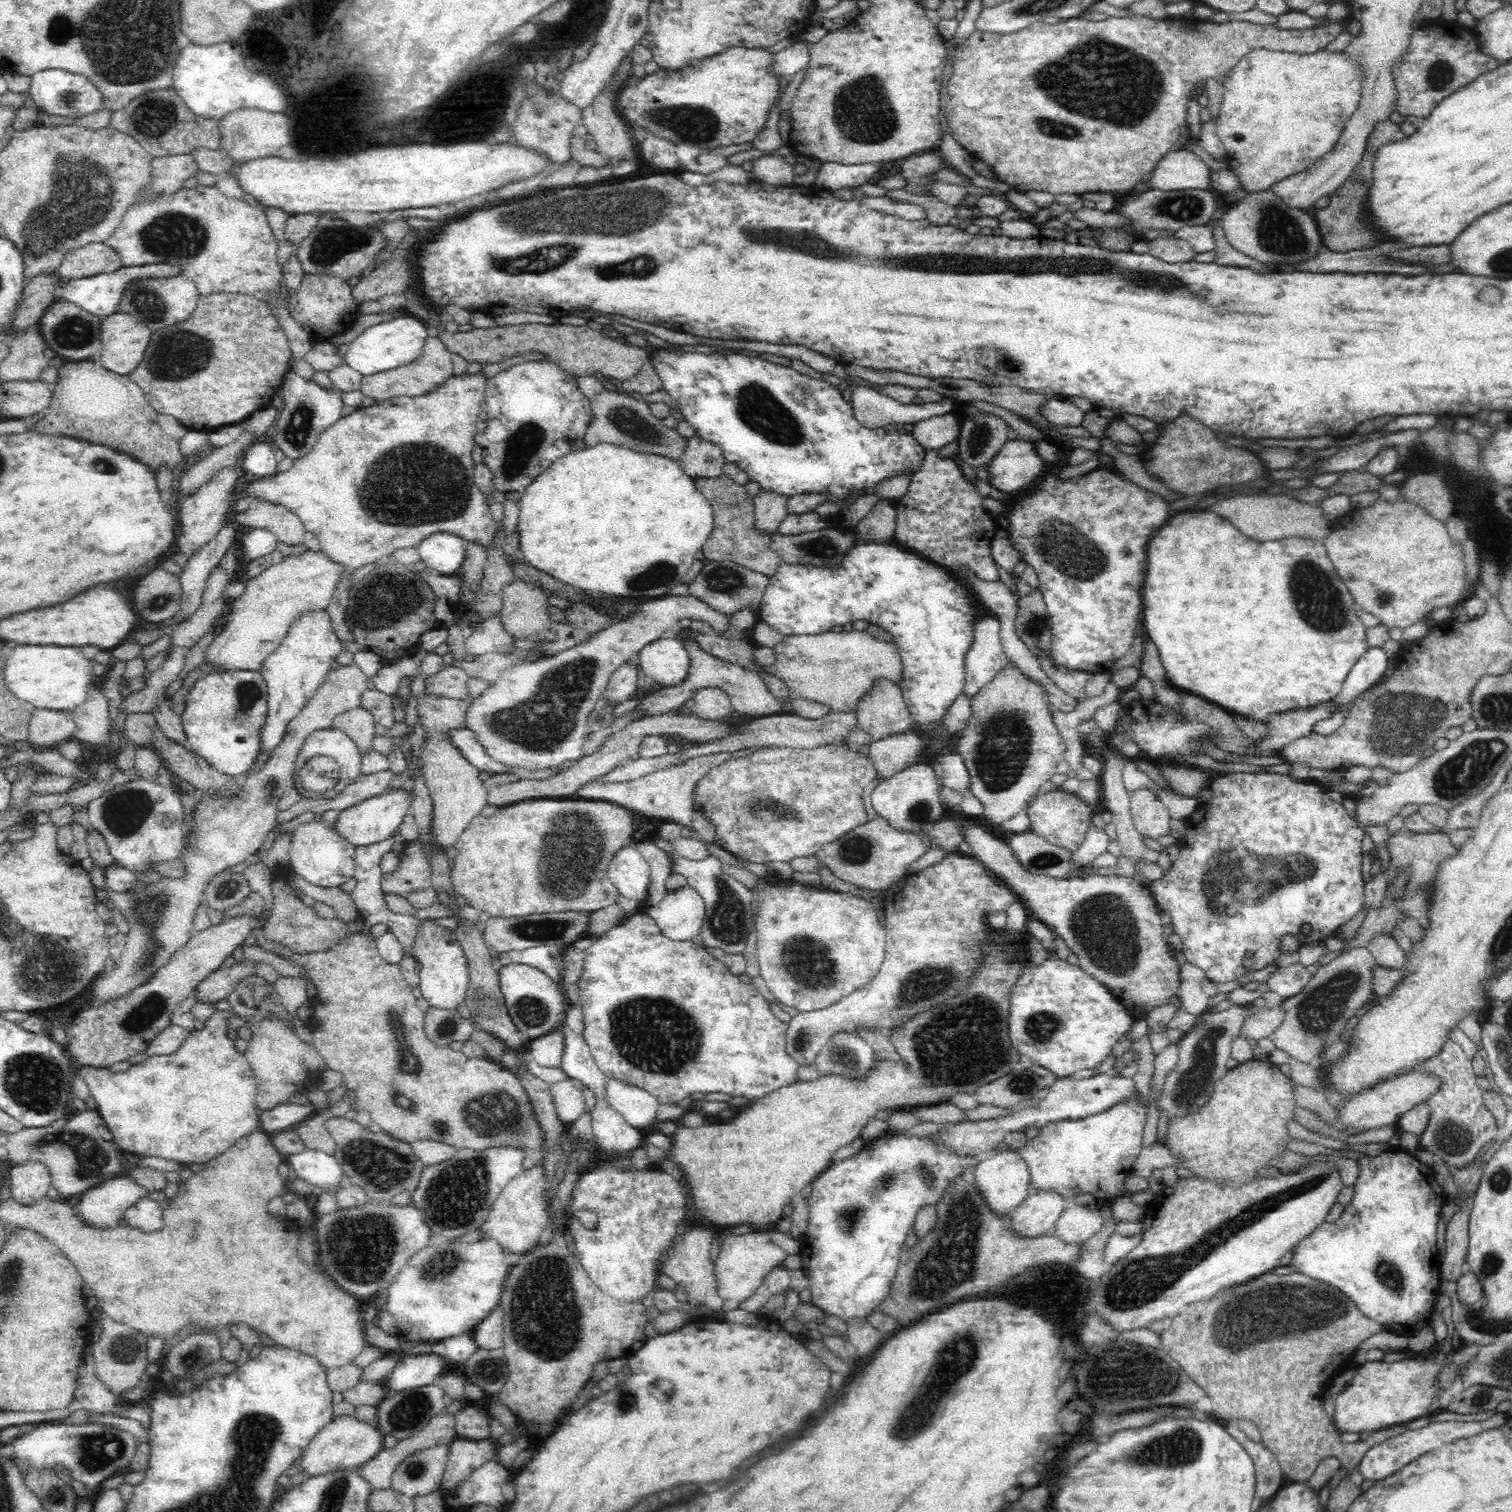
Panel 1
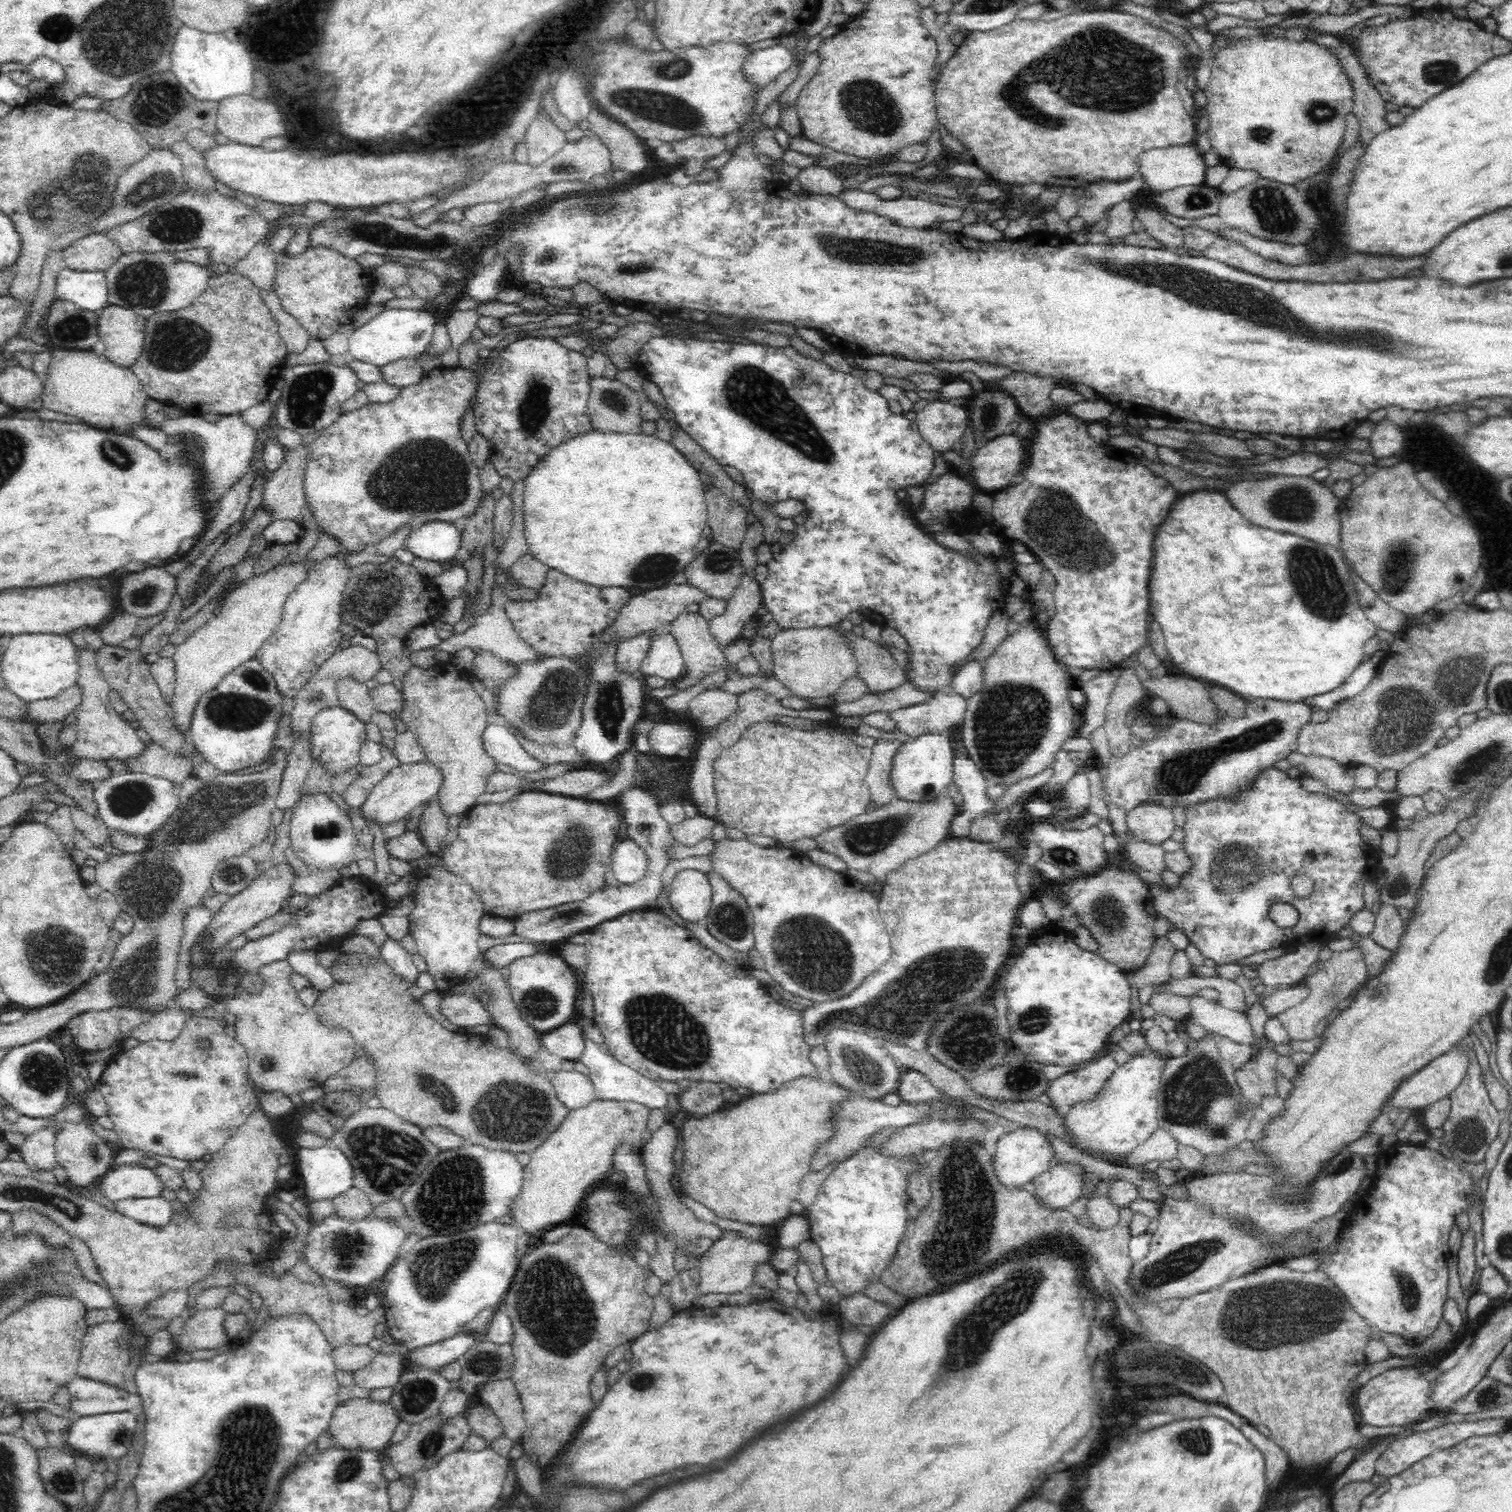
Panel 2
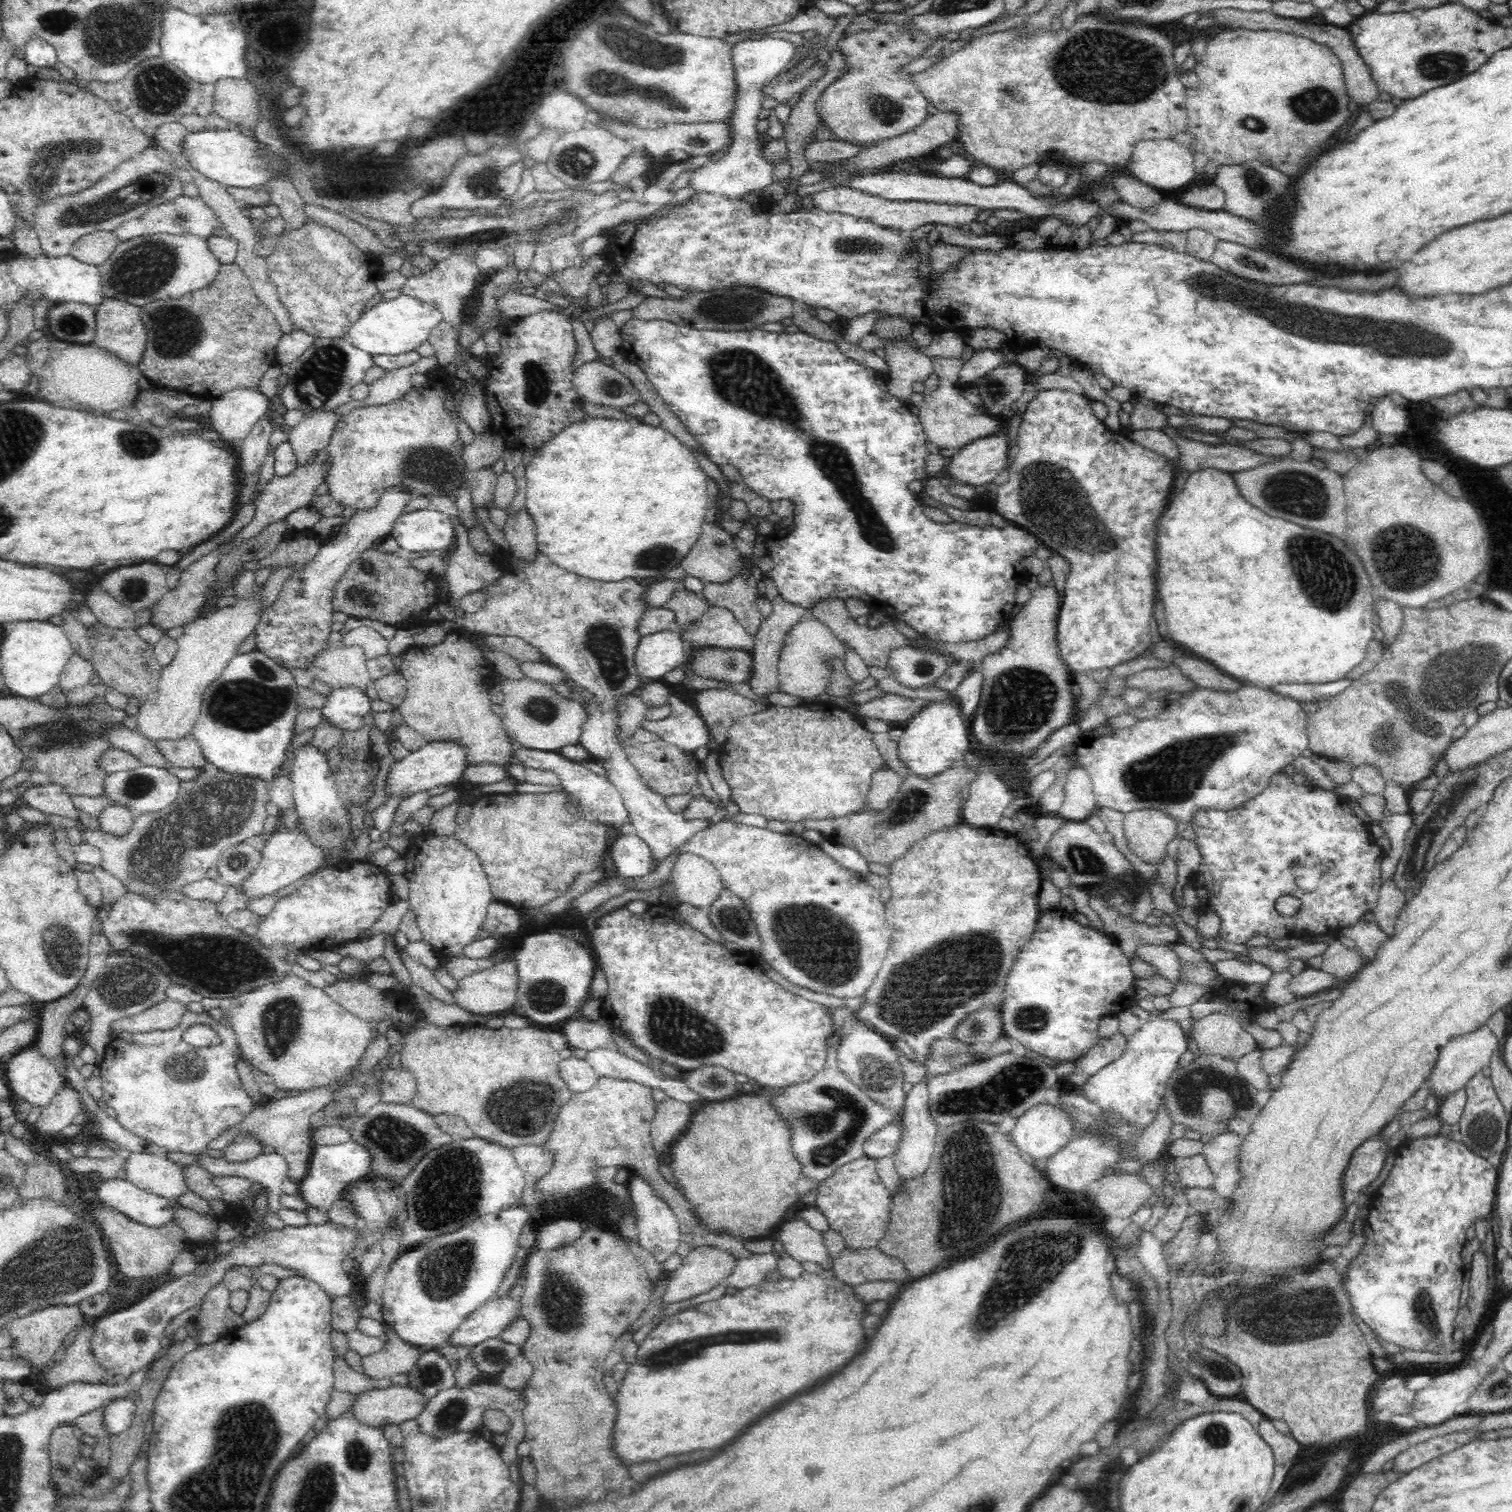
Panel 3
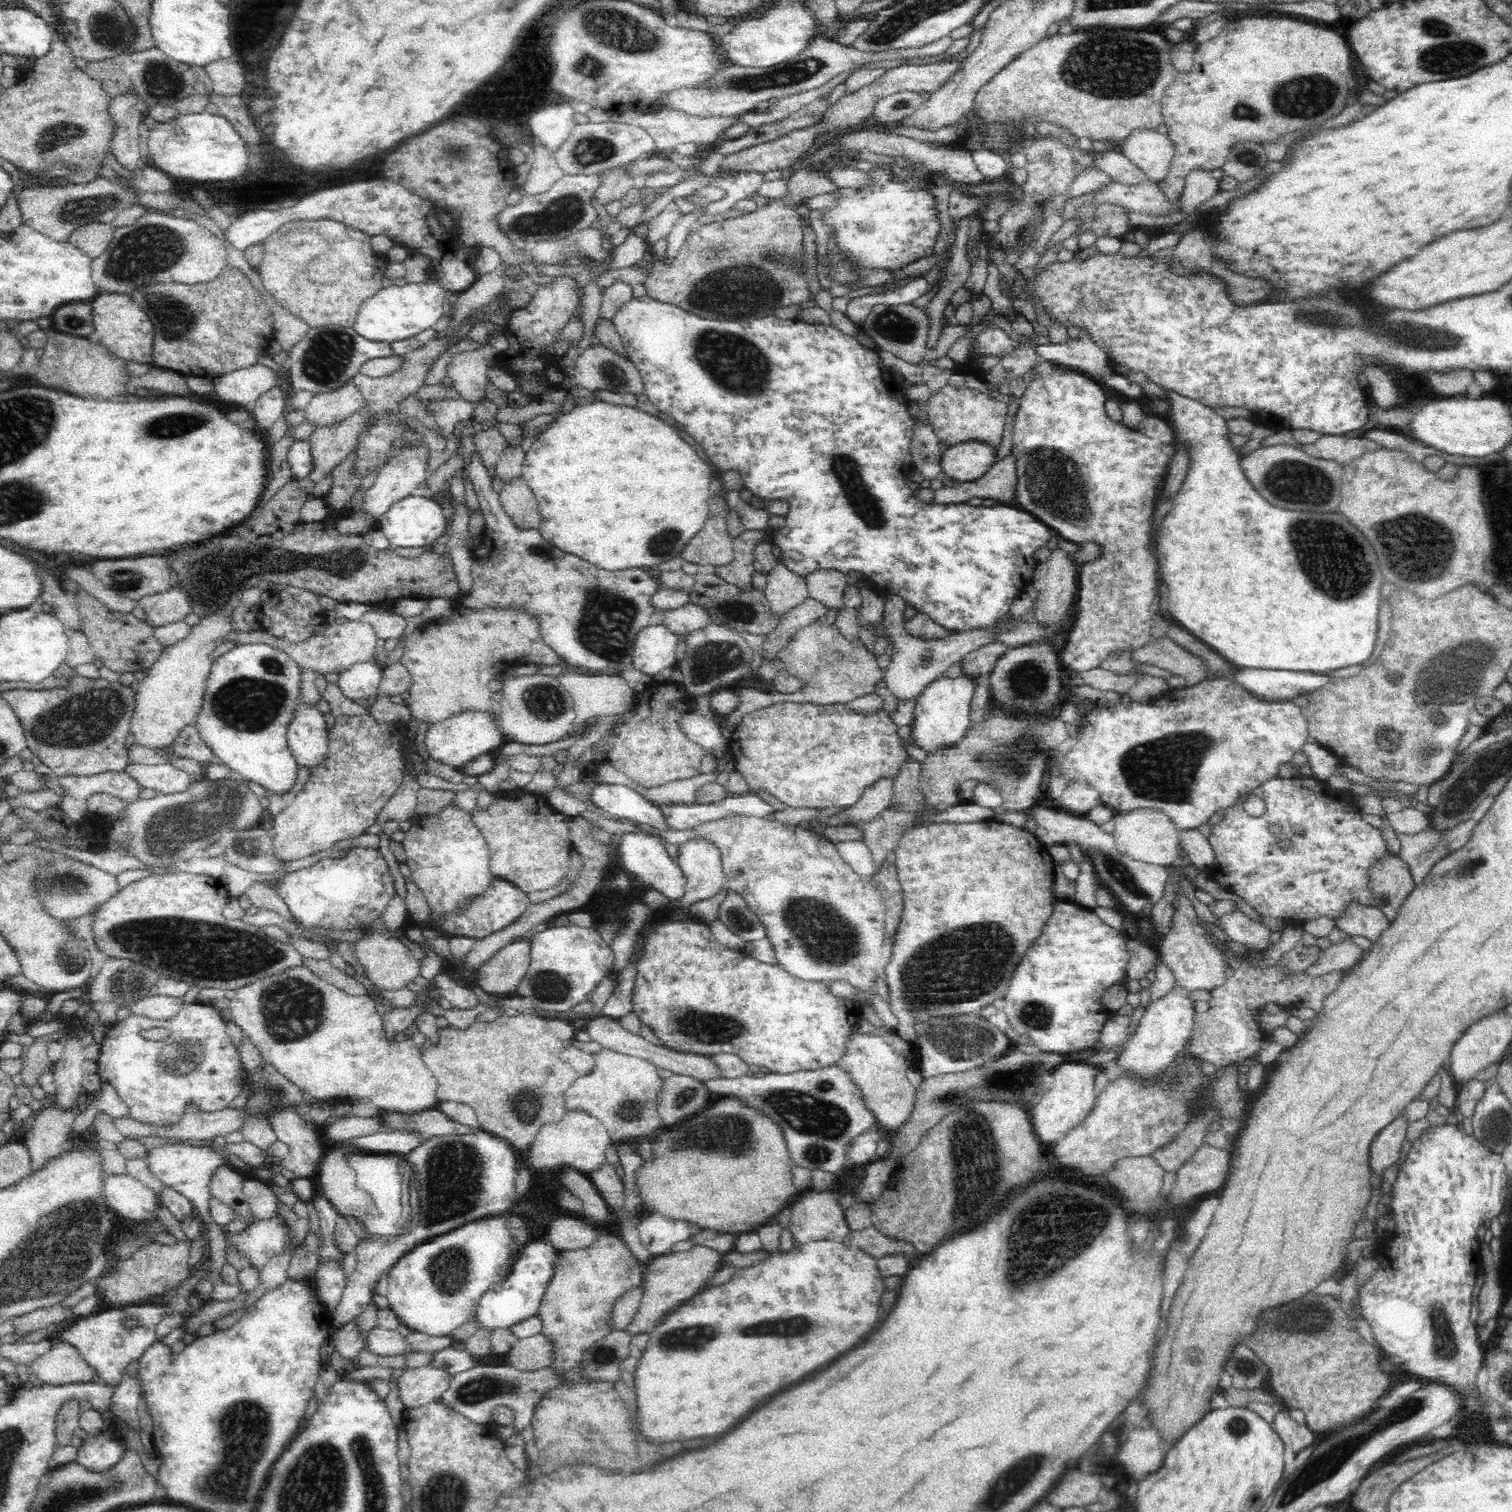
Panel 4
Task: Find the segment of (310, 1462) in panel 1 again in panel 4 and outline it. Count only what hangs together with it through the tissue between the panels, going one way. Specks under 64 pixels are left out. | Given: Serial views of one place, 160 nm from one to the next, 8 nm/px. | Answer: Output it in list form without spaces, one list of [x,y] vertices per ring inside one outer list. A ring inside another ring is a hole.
[[[432,1363],[405,1370],[397,1380],[398,1400],[405,1409],[439,1400],[441,1394],[450,1388],[452,1378],[454,1375],[448,1369]]]

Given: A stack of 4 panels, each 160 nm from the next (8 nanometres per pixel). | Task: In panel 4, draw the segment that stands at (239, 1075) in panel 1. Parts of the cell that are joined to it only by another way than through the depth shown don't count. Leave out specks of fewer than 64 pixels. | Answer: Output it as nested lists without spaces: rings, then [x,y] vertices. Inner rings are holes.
[[[181,1004],[181,1009],[171,1018],[171,1019],[155,1019],[146,1017],[144,1015],[139,1015],[134,1012],[130,1013],[130,1016],[126,1016],[124,1020],[118,1020],[108,1027],[106,1034],[101,1042],[100,1056],[97,1059],[98,1071],[97,1074],[106,1083],[114,1086],[120,1099],[129,1108],[129,1114],[136,1119],[140,1119],[141,1122],[151,1122],[151,1124],[172,1124],[172,1122],[178,1122],[178,1118],[184,1114],[184,1112],[189,1107],[196,1107],[196,1109],[202,1110],[204,1112],[218,1112],[218,1110],[230,1109],[230,1104],[233,1099],[237,1098],[243,1091],[243,1063],[240,1061],[238,1051],[236,1051],[236,1046],[232,1042],[232,1038],[228,1036],[226,1032],[224,1017],[220,1016],[220,1009],[216,1005],[208,1004]],[[151,1028],[164,1028],[168,1030],[168,1036],[162,1038],[162,1040],[148,1040],[142,1036],[142,1030],[150,1030]]]

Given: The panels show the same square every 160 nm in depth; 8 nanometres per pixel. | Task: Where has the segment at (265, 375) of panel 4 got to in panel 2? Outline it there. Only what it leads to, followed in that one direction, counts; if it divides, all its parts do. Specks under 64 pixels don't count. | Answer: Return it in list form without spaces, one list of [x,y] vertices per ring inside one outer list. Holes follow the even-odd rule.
[[[232,411],[230,414],[221,414],[216,422],[208,422],[203,417],[184,415],[176,420],[168,420],[161,427],[167,434],[178,439],[186,434],[199,435],[205,443],[204,454],[204,481],[206,481],[206,502],[208,511],[214,512],[220,498],[236,482],[252,458],[258,430],[244,420],[244,411]]]

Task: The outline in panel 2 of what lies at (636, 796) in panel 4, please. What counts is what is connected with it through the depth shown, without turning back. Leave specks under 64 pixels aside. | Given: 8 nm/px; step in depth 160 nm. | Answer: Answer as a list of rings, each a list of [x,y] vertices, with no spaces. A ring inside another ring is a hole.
[[[499,719],[490,721],[483,734],[484,747],[498,762],[512,767],[518,774],[540,772],[546,770],[548,764],[528,754],[516,735]]]

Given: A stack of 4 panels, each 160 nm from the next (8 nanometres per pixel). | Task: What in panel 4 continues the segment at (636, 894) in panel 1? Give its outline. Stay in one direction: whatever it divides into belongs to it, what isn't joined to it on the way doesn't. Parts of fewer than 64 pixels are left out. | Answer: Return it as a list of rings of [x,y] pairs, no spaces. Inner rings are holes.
[[[643,832],[624,833],[618,846],[620,868],[631,876],[636,876],[640,882],[650,884],[650,888],[664,893],[670,901],[680,898],[685,891],[686,877],[678,862],[668,854],[668,850],[657,837]]]

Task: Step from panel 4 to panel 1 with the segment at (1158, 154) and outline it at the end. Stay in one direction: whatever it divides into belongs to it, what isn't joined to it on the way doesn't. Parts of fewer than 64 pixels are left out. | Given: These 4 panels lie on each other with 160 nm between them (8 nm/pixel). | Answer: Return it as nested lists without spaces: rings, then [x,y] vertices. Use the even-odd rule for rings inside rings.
[[[1174,150],[1162,156],[1149,175],[1152,189],[1171,191],[1209,189],[1210,170],[1205,162],[1188,150]]]

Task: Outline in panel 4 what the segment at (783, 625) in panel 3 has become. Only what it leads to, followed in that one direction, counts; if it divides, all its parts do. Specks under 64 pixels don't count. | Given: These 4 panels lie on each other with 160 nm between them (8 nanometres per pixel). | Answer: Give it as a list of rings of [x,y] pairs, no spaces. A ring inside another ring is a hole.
[[[782,557],[776,559],[766,576],[765,595],[777,614],[786,615],[809,595],[804,575],[790,569]]]

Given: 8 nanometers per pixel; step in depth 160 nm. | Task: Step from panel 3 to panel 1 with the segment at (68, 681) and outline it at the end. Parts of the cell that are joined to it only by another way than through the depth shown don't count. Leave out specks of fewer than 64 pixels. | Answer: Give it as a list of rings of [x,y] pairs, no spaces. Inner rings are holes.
[[[33,707],[27,740],[40,749],[51,747],[70,740],[75,727],[73,712],[68,709]]]

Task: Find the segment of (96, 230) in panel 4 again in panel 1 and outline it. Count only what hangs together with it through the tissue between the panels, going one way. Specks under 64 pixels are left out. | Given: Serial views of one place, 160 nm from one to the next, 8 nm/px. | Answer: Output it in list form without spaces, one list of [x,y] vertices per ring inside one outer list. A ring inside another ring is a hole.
[[[103,242],[88,243],[71,250],[57,272],[63,280],[90,278],[95,274],[112,273],[122,267],[120,255]]]

